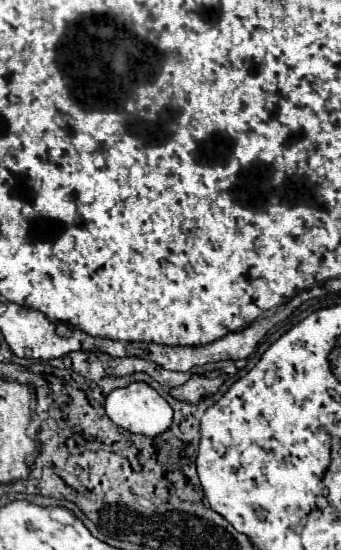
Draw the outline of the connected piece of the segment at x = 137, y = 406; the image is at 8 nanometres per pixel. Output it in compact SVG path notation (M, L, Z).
M135 381L127 387L121 387L121 389L115 389L113 393L109 393L105 409L107 409L109 419L115 425L119 425L131 433L141 433L147 437L161 435L163 431L167 431L171 427L171 421L173 421L173 409L169 407L169 403L145 381Z

